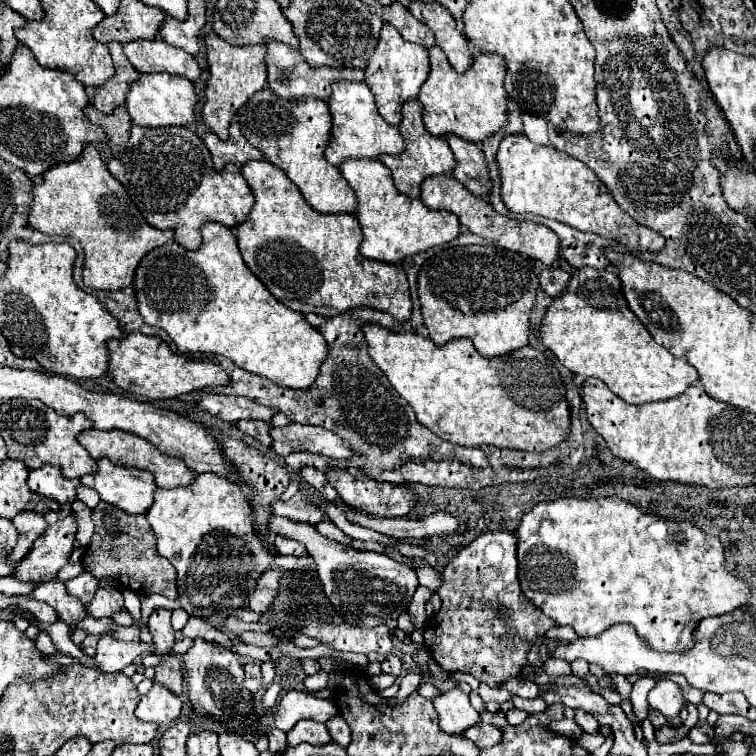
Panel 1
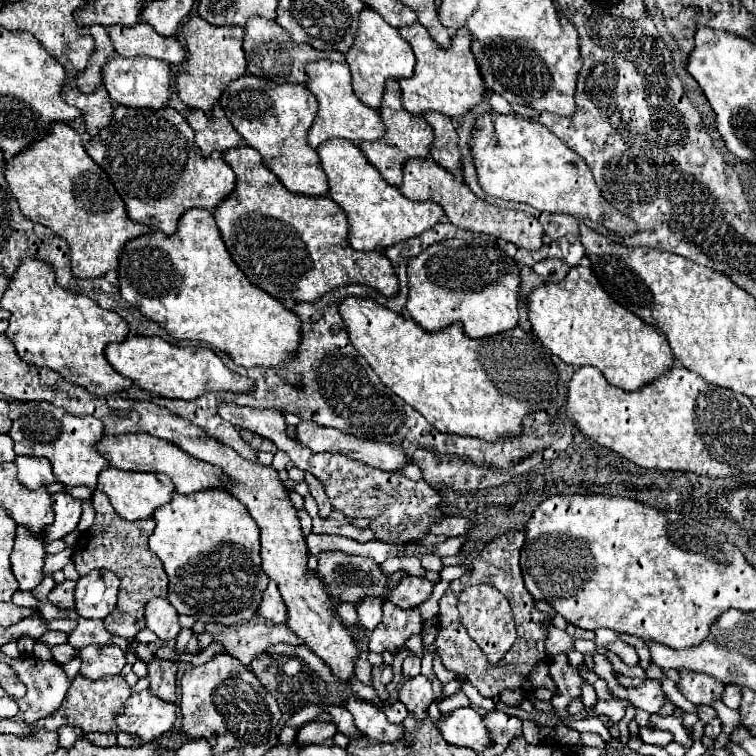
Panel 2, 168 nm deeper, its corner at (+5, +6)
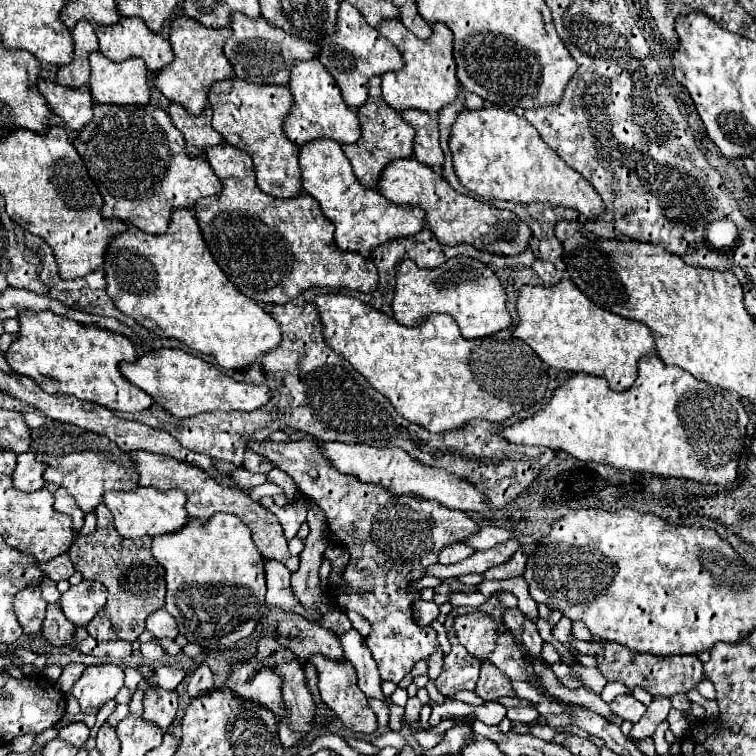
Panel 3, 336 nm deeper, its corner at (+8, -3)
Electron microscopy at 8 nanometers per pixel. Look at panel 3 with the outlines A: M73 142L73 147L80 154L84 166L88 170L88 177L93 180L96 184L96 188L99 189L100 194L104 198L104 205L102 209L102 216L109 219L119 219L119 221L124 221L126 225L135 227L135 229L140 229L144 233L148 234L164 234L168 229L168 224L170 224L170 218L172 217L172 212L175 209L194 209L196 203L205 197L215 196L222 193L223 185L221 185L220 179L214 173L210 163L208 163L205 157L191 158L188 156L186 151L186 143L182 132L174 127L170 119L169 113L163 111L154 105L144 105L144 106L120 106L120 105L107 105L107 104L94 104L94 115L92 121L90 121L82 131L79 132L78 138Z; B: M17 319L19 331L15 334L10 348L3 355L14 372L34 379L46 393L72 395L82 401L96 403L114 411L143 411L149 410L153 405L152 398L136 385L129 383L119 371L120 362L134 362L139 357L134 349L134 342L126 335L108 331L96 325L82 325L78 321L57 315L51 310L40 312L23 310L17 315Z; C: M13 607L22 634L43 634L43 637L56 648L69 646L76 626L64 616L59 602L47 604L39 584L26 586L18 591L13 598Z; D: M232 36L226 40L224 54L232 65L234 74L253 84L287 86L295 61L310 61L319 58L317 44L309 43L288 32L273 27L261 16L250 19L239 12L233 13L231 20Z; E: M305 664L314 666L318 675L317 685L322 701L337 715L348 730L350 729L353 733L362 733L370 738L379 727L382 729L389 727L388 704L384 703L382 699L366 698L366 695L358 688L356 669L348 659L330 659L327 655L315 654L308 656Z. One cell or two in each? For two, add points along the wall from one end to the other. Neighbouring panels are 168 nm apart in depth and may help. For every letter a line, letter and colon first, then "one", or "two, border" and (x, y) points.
A: one
B: one
C: two, border (47, 604), (41, 622), (41, 633)
D: one
E: two, border (368, 698), (368, 705), (374, 713), (379, 726)

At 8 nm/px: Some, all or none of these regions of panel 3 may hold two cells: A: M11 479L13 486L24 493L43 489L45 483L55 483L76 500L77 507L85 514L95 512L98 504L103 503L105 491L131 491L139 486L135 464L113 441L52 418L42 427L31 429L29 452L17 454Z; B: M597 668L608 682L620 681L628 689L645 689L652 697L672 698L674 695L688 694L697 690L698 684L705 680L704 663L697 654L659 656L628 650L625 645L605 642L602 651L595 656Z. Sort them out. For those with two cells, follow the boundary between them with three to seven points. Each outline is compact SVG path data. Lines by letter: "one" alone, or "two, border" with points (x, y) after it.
A: two, border (29, 452), (46, 465), (42, 474), (45, 482)
B: one

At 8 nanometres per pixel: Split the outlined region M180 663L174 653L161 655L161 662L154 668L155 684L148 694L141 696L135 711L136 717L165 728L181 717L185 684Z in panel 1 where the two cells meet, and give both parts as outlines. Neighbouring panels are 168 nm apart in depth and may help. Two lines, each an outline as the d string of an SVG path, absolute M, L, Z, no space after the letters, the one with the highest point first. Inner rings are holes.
M163 653L161 662L159 662L154 670L153 682L163 684L168 690L175 692L179 696L185 694L185 684L182 681L182 669L179 658L174 653Z
M155 683L148 694L141 696L136 717L167 728L181 717L183 701L182 696L168 690L163 684Z

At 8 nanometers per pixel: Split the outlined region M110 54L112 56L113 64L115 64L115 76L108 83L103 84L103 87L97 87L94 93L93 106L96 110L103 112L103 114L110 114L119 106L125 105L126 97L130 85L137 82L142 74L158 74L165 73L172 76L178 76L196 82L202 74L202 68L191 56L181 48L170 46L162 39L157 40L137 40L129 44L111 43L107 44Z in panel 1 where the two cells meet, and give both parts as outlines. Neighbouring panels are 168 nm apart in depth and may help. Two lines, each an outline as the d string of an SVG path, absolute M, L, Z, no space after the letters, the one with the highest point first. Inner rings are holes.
M160 38L124 44L123 51L130 64L141 75L165 73L196 82L202 74L195 56L181 48L170 46Z
M120 43L107 44L115 64L115 76L103 87L97 87L94 93L93 106L103 114L110 114L119 106L125 105L130 85L137 82L141 74L130 64Z

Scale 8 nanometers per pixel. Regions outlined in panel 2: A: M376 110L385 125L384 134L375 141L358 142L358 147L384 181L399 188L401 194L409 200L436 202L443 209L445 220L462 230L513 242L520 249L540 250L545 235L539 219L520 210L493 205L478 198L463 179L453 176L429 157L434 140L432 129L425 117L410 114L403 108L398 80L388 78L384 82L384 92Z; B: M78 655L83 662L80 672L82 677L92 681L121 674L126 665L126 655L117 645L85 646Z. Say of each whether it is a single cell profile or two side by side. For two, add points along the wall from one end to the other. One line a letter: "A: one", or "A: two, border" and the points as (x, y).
A: two, border (428, 156), (409, 157), (402, 164), (402, 179), (399, 187)
B: one

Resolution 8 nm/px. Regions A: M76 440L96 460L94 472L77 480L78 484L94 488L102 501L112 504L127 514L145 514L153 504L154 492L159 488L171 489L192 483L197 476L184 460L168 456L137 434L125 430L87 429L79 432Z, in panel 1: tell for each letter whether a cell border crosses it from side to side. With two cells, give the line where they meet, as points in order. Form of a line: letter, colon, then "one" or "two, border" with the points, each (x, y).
A: two, border (97, 461), (105, 456), (118, 465), (144, 469), (154, 477), (157, 486)

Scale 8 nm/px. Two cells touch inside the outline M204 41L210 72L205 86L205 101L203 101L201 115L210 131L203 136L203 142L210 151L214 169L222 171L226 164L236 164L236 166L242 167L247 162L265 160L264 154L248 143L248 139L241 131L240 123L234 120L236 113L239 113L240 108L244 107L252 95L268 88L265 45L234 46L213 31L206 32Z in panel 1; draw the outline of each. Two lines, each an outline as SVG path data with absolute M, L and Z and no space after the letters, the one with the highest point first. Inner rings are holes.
M213 31L206 32L204 41L210 72L205 86L205 101L203 101L201 115L207 128L216 133L220 140L226 141L236 113L239 113L240 108L244 107L252 95L268 88L267 49L265 45L255 45L255 47L234 46Z
M235 120L230 125L228 140L220 140L216 133L209 131L203 136L203 142L210 151L214 169L217 171L224 170L226 164L242 167L247 162L265 160L264 154L248 143L240 123Z

